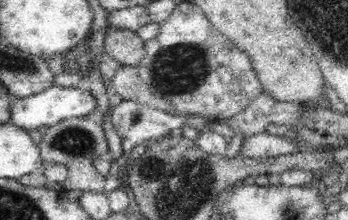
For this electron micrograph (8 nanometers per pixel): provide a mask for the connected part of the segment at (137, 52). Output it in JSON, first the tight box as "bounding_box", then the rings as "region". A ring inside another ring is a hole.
{"bounding_box":[103,28,145,67],"region":[[[113,28],[105,33],[103,51],[105,57],[112,57],[121,65],[138,67],[145,54],[145,42],[134,31]]]}

